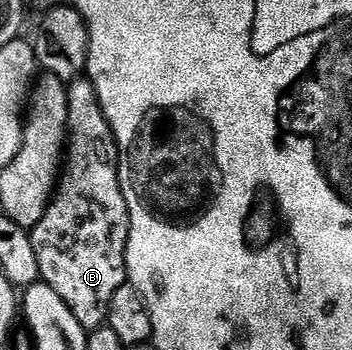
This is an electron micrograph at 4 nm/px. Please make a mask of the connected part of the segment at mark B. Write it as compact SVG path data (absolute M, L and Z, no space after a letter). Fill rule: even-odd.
M83 75L69 82L66 90L68 91L68 127L66 128L68 144L64 154L64 172L61 174L58 187L50 199L48 211L44 211L44 219L40 219L40 223L36 223L36 227L29 230L29 234L32 239L32 247L36 247L36 263L40 263L41 280L48 287L52 287L52 291L56 291L56 295L60 295L60 299L64 299L64 303L70 308L72 315L76 315L76 319L82 324L83 329L89 331L103 328L106 325L106 316L110 310L112 295L116 295L116 291L120 291L120 287L127 284L126 248L130 238L130 212L118 178L118 141L104 115L104 107L100 103L100 95L96 95L96 87L90 82L89 76Z

